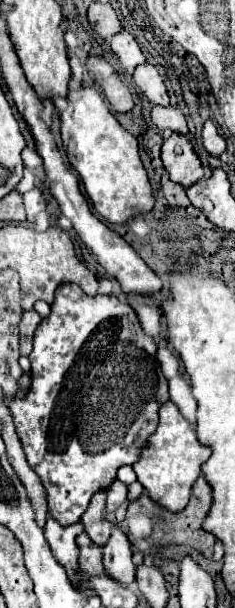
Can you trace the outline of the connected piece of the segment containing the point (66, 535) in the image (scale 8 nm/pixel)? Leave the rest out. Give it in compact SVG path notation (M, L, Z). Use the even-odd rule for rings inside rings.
M47 515L47 523L43 527L45 537L49 541L49 547L55 555L55 559L67 569L67 575L71 579L71 583L77 587L77 581L73 579L75 567L77 567L77 557L79 557L79 547L75 543L75 537L83 531L81 523L75 525L67 525L63 527L57 519L53 519L53 515Z

